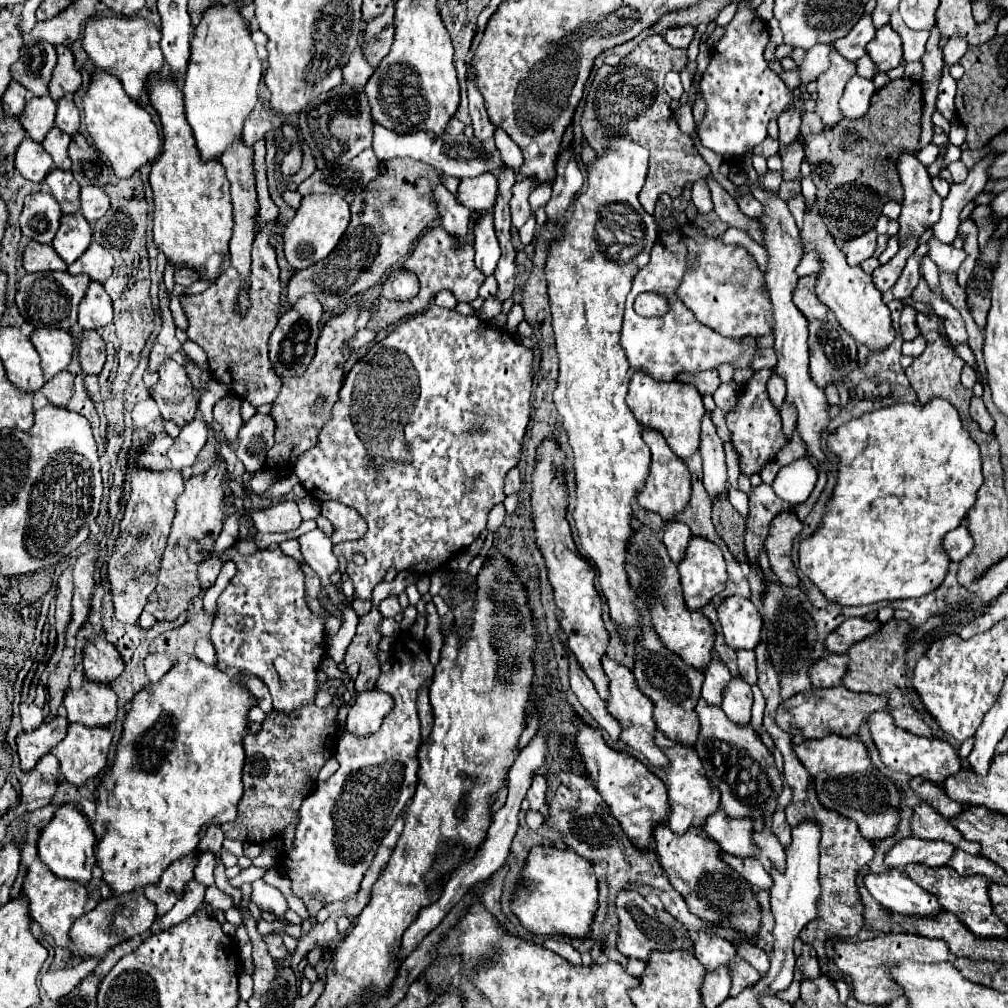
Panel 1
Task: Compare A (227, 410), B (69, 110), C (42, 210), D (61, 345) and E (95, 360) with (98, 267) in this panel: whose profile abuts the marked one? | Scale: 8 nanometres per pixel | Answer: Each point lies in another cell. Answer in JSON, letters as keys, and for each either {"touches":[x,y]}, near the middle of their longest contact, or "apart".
{"A":"apart","B":"apart","C":"apart","D":"apart","E":"apart"}

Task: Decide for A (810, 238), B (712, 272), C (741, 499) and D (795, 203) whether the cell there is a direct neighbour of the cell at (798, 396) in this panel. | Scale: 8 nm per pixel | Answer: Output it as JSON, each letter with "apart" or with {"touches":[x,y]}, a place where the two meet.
{"A":{"touches":[801,240]},"B":{"touches":[771,304]},"C":"apart","D":{"touches":[792,215]}}

